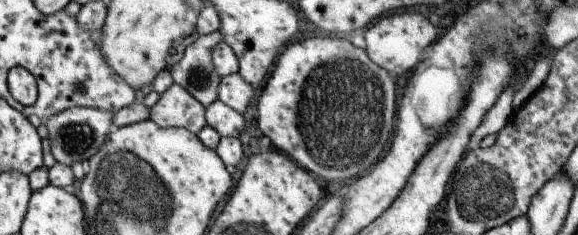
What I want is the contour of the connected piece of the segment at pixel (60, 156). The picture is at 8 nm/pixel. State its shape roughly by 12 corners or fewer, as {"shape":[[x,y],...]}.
{"shape":[[70,107],[45,122],[51,154],[88,160],[116,128],[113,113]]}

